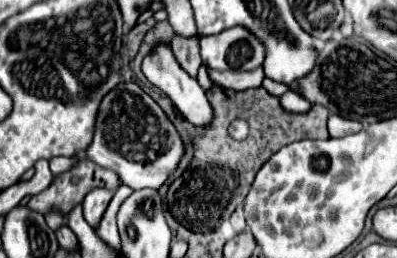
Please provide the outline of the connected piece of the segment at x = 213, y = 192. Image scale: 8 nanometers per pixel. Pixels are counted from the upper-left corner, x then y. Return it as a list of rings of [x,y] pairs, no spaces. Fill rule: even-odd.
[[[216,83],[212,89],[206,91],[206,97],[214,109],[214,119],[212,125],[206,125],[204,129],[196,129],[196,125],[188,123],[186,117],[178,113],[178,109],[174,109],[176,117],[190,133],[194,157],[190,167],[170,183],[166,193],[166,203],[172,217],[192,233],[214,231],[224,219],[228,219],[248,195],[248,189],[260,165],[268,161],[270,155],[276,153],[276,149],[306,137],[310,139],[330,137],[326,127],[330,113],[320,105],[312,105],[308,113],[288,113],[282,109],[280,97],[270,95],[264,87],[232,91],[232,89],[220,89],[220,85]],[[236,117],[246,119],[250,125],[250,133],[244,141],[236,141],[228,137],[228,125]]]

